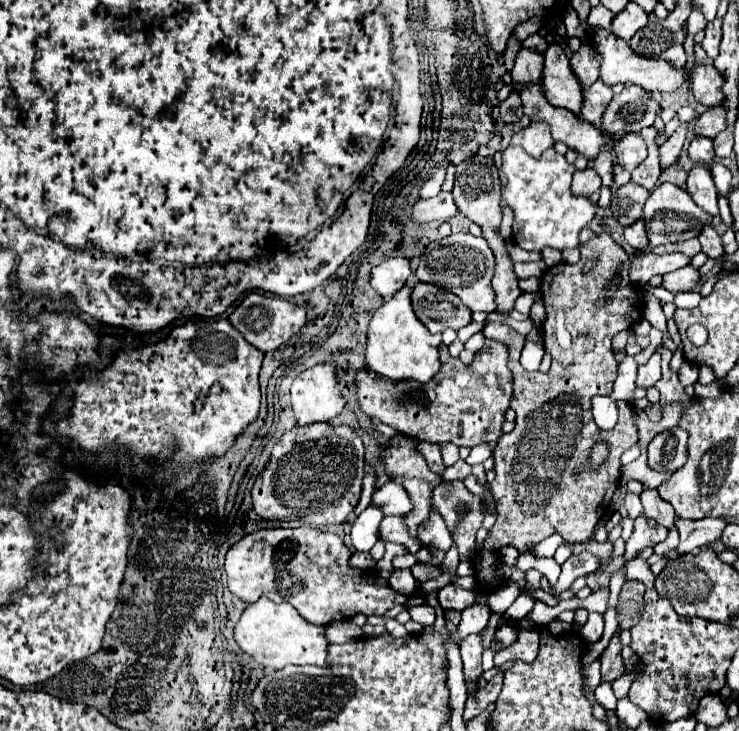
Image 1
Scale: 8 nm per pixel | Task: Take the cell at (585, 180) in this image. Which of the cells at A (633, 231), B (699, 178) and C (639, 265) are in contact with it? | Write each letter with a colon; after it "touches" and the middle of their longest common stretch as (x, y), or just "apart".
A: apart
B: apart
C: apart

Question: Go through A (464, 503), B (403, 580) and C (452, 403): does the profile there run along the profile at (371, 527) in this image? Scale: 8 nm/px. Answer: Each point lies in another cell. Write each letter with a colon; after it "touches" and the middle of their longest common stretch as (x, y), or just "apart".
A: apart
B: apart
C: apart

